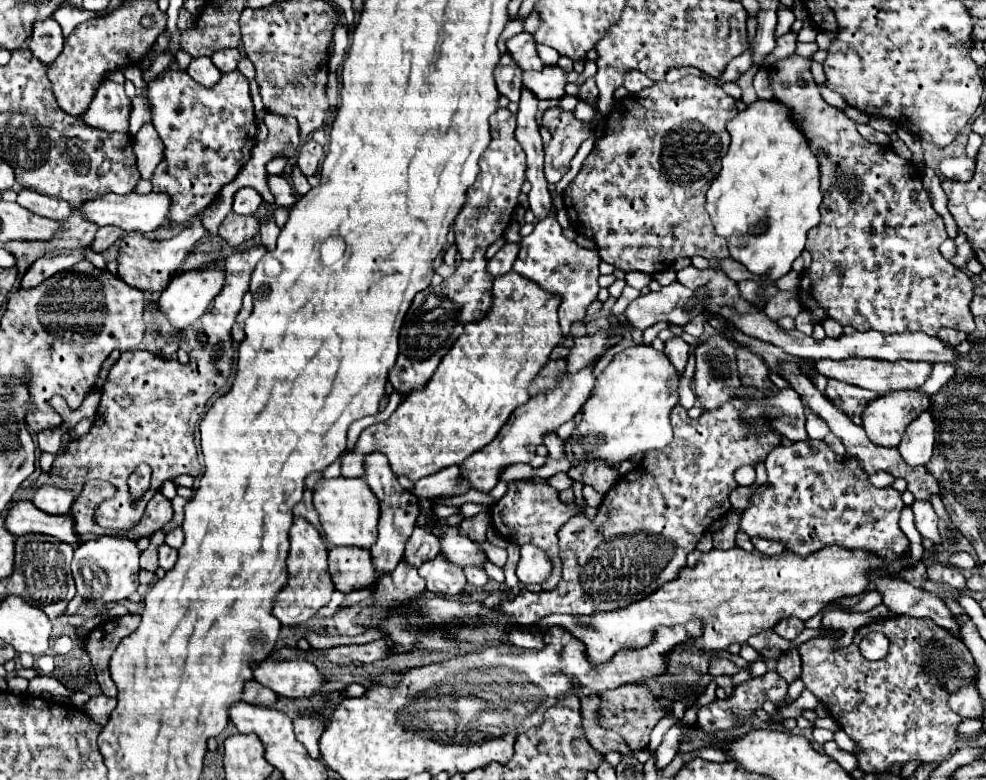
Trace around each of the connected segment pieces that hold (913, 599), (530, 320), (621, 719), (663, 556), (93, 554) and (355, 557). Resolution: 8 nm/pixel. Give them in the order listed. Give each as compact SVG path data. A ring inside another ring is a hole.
M882 573L872 577L872 583L880 587L884 605L888 605L892 613L910 615L910 617L928 617L936 621L936 625L946 629L950 635L960 639L960 625L946 607L944 599L938 597L936 593L914 589L910 583Z
M514 271L506 273L504 277L496 277L492 285L490 311L480 321L464 325L464 333L440 361L440 369L436 369L436 377L428 381L428 389L408 395L388 421L362 431L354 451L342 455L342 477L362 477L364 455L380 451L388 457L396 475L406 475L412 483L416 483L420 477L438 473L444 467L460 465L464 457L470 457L476 449L488 445L488 441L492 441L504 427L512 411L530 399L530 381L548 363L550 351L564 337L558 325L558 305L560 297L556 293L542 289L534 281L520 277Z
M632 683L632 685L622 685L620 689L614 689L614 691L600 695L598 723L604 729L616 731L626 741L626 745L632 747L632 751L638 751L642 747L642 739L644 739L644 747L648 747L650 731L654 729L658 719L662 719L666 715L668 709L672 709L672 707L662 707L644 683Z
M726 403L718 409L712 409L712 411L704 411L698 419L690 419L686 409L682 405L676 405L670 413L671 424L673 425L674 439L668 447L662 449L662 455L652 455L652 451L646 451L644 457L640 459L640 463L626 475L620 475L620 479L616 481L616 485L604 495L604 501L600 503L598 507L598 515L596 515L596 521L588 521L584 513L572 517L558 533L558 539L560 539L560 559L562 559L562 579L558 581L558 585L552 589L552 591L540 591L540 593L530 593L530 591L520 591L520 595L512 599L507 600L498 605L496 609L506 615L506 617L512 617L510 625L527 627L532 625L536 619L542 619L546 615L552 615L552 613L570 613L570 615L592 615L596 611L616 611L616 609L622 609L624 605L630 605L630 603L636 603L648 595L652 595L654 591L658 591L664 583L672 581L672 579L678 579L680 575L680 569L686 567L686 557L690 551L696 549L696 543L702 539L702 535L706 533L708 525L720 517L724 517L728 511L730 511L730 491L736 489L736 479L734 479L734 471L742 465L756 465L758 461L764 461L764 457L782 443L782 437L776 433L776 431L770 431L770 429L760 429L758 433L752 433L742 417L740 417L740 411L732 405L732 403Z
M100 537L96 541L88 541L74 551L72 561L72 577L76 581L76 595L88 601L94 611L94 617L100 621L108 619L106 605L114 601L128 599L138 589L138 573L140 573L140 551L134 541L126 537Z
M332 547L328 563L330 563L330 575L332 575L334 589L342 593L352 593L372 583L374 569L372 569L370 553L366 549Z

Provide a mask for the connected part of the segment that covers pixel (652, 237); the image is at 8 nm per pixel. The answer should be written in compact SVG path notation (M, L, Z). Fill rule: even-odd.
M694 75L676 83L658 81L648 89L628 93L622 101L614 103L604 123L604 135L586 157L578 177L564 189L564 205L568 207L572 229L596 241L602 259L624 273L642 271L654 275L668 269L678 257L700 255L706 259L726 259L726 241L712 229L712 221L704 209L704 197L728 151L730 135L726 123L736 113L734 99L722 87Z

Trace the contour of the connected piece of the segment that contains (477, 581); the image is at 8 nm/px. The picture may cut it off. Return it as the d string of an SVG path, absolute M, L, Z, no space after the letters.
M474 567L474 569L464 569L464 575L466 575L466 579L470 581L470 583L474 583L474 585L484 585L486 581L488 581L488 575L483 568Z

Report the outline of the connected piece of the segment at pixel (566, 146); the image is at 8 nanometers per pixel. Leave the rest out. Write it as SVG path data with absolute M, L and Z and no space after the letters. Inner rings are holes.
M560 107L548 109L542 115L542 127L552 135L552 141L544 145L546 153L546 179L548 183L558 183L570 169L570 161L580 149L582 141L590 137L586 123L578 121L574 113L566 113Z

